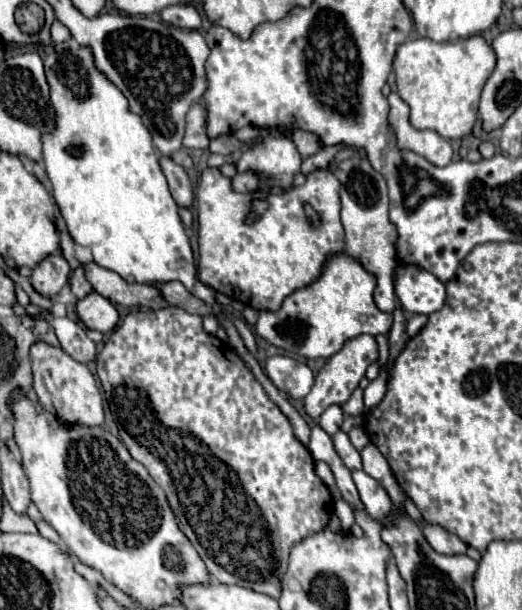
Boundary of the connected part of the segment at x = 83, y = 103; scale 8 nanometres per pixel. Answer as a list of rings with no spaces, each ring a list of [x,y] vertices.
[[[70,39],[66,43],[60,43],[54,53],[42,55],[42,57],[44,57],[44,67],[46,67],[46,77],[50,83],[50,99],[56,109],[56,129],[50,135],[42,137],[44,165],[46,165],[46,173],[54,189],[54,201],[68,225],[68,233],[72,235],[74,243],[88,247],[92,251],[94,263],[98,263],[104,269],[116,271],[122,279],[130,283],[162,285],[170,281],[180,281],[190,293],[194,293],[194,297],[211,305],[214,314],[227,333],[228,344],[252,370],[270,399],[290,419],[296,438],[307,446],[311,435],[311,428],[307,421],[274,386],[255,357],[246,349],[236,327],[222,314],[221,306],[214,299],[216,291],[210,289],[208,285],[202,285],[202,281],[198,281],[192,247],[184,231],[184,225],[180,221],[178,205],[168,191],[166,177],[158,165],[158,153],[152,145],[152,137],[148,129],[142,125],[142,119],[128,111],[128,101],[120,93],[120,89],[112,85],[94,67],[92,53],[88,47],[80,47],[76,41]]]

